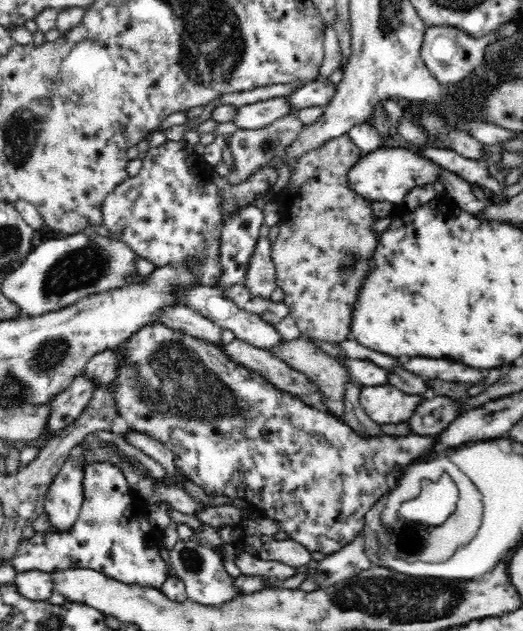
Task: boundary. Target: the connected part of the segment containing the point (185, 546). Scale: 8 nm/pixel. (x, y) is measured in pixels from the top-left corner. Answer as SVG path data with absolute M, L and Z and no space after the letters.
M180 539L169 551L169 555L170 566L173 568L177 580L185 584L188 599L203 603L206 606L218 606L220 602L232 599L236 594L241 594L238 589L234 589L233 577L224 569L222 559L210 547L200 545L200 543L190 539Z

